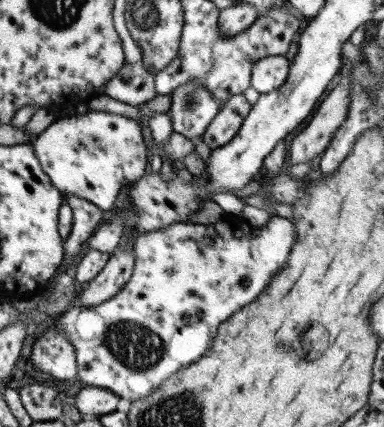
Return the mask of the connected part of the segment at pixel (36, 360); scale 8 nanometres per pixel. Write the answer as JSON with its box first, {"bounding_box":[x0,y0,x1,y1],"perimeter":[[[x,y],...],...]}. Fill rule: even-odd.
{"bounding_box":[31,327,77,381],"perimeter":[[[48,327],[31,347],[32,368],[55,380],[72,381],[77,376],[75,348],[64,334]]]}

